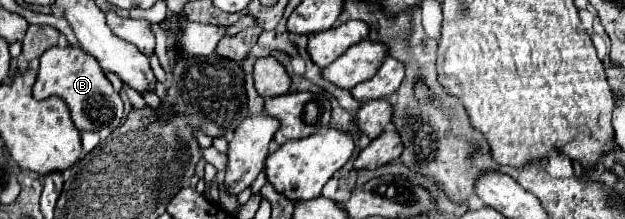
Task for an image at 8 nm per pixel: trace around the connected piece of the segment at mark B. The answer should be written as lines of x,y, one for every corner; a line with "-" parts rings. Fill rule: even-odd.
50,47
40,57
38,79
34,85
36,99
48,99
52,95
62,97
72,113
72,121
80,131
102,131
102,127
116,129
124,117
124,103
106,79
102,67
92,55
84,53
78,47

